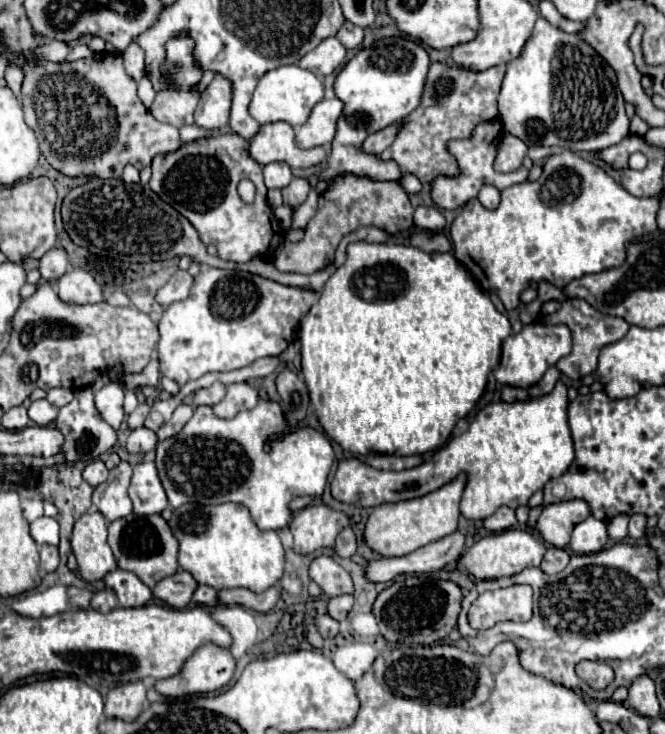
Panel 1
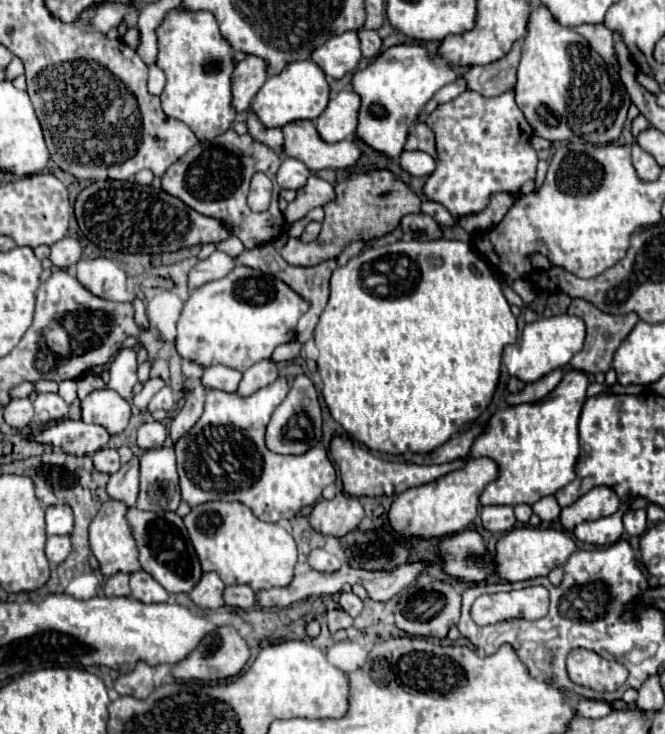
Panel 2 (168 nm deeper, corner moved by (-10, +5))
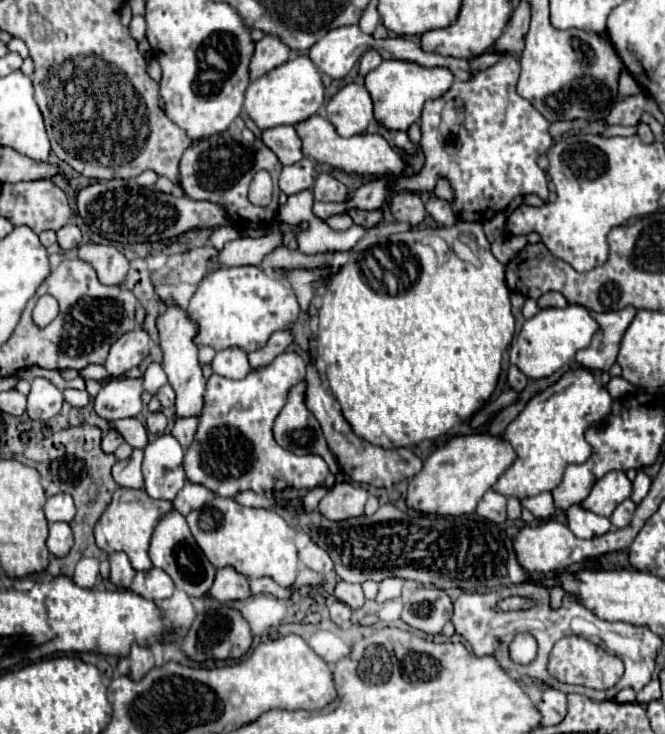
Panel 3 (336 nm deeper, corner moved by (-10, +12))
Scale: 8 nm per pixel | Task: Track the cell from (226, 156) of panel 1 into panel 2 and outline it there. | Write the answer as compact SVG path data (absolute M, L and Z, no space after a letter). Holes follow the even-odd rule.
M233 129L223 133L219 139L197 143L185 157L169 167L163 177L163 191L181 199L201 215L223 221L231 235L239 237L247 249L273 241L283 233L283 213L277 207L277 199L265 213L253 213L247 205L247 191L251 177L261 171L275 183L275 173L281 165L281 157L275 155L267 145L255 141L249 133L237 135Z

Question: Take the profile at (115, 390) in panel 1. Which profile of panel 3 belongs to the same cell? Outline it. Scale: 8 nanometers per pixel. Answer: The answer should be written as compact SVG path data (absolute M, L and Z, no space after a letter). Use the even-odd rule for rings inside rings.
M135 328L121 336L109 352L105 368L111 376L121 376L133 366L139 366L149 354L149 334L141 328Z

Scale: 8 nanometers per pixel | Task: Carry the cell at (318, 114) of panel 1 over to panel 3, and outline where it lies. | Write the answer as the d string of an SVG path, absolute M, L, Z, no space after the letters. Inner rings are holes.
M347 84L325 106L327 120L339 136L361 134L373 122L373 104L363 84Z

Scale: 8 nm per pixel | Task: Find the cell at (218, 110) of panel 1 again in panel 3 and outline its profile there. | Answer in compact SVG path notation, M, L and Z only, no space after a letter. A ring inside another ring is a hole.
M265 36L263 40L255 44L255 52L249 64L249 80L257 80L263 74L267 74L269 70L273 70L275 66L287 62L289 54L291 50L281 40L273 36Z

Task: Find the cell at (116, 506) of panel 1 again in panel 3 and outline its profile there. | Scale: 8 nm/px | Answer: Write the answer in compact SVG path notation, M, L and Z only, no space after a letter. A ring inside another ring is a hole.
M133 450L133 454L127 460L117 460L113 466L115 482L125 488L143 488L141 460L143 460L143 450Z

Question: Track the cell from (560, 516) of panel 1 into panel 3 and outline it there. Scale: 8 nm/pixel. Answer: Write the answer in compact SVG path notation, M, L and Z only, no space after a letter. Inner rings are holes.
M609 472L601 480L595 482L589 496L581 502L583 508L599 514L599 516L611 516L613 510L621 504L621 500L631 496L631 482L625 476L625 472Z

